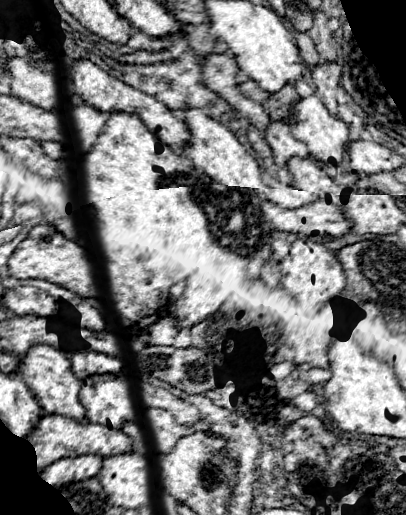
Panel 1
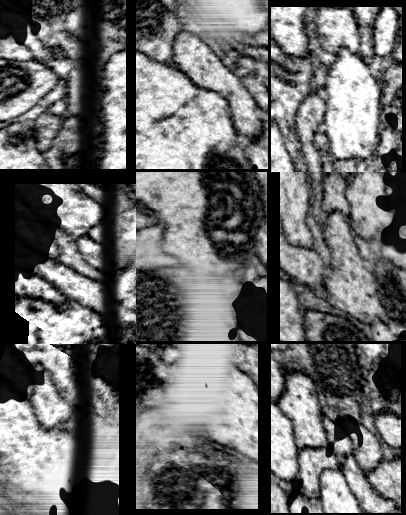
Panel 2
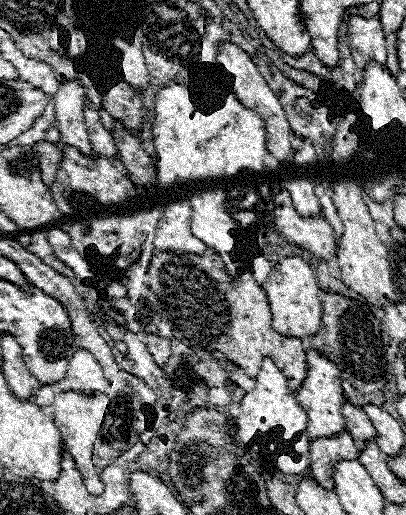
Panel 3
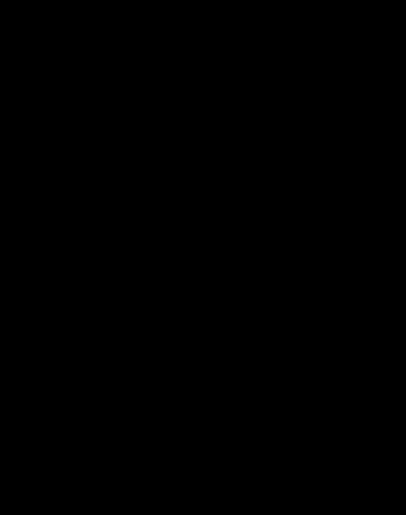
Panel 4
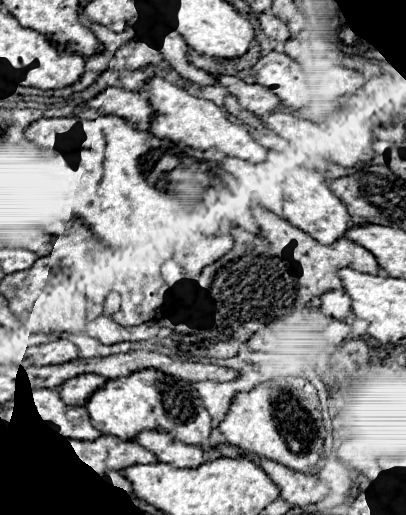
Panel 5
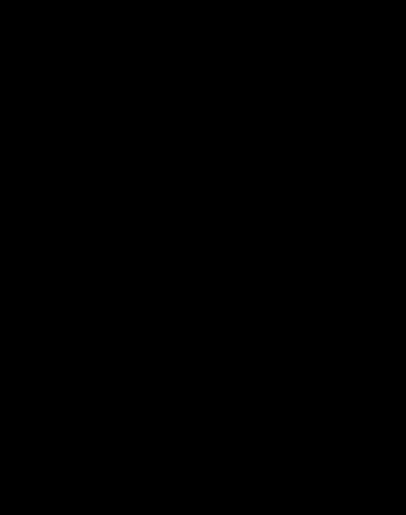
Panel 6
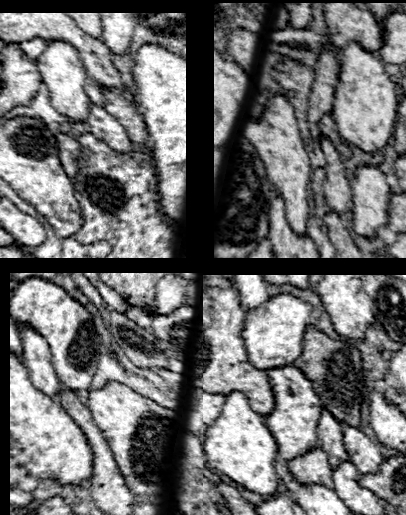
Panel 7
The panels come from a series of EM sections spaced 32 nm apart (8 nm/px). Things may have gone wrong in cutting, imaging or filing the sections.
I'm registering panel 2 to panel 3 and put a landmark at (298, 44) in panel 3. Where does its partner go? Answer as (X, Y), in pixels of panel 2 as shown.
(255, 18)

